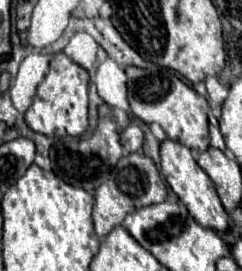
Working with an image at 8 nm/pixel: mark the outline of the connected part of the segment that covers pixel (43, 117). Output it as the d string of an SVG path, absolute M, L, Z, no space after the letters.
M57 53L49 65L49 73L37 87L33 105L25 113L25 123L47 137L79 137L89 129L88 120L88 82L89 73L73 63L65 53Z

